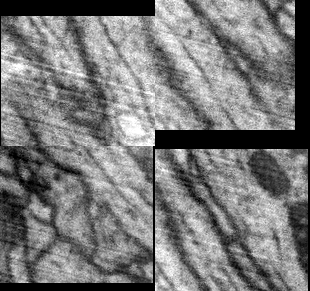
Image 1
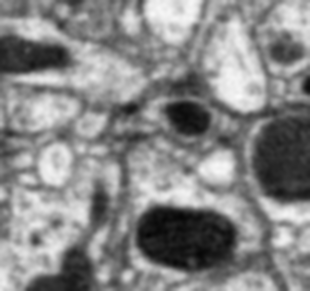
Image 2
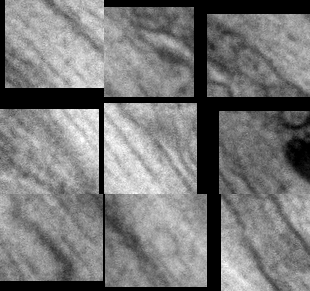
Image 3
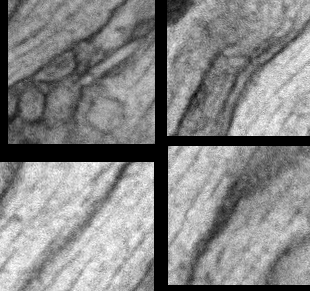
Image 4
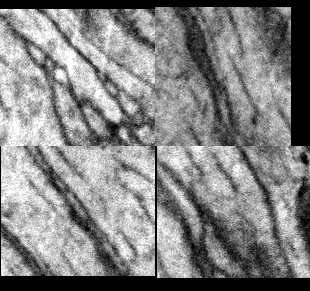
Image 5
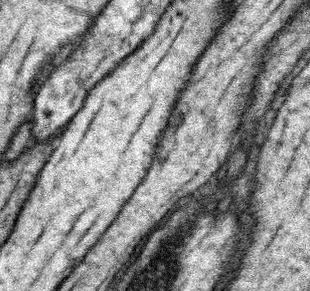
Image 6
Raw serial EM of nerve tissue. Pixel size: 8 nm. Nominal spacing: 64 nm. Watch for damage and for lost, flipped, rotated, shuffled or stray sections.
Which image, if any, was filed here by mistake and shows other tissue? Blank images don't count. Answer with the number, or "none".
2

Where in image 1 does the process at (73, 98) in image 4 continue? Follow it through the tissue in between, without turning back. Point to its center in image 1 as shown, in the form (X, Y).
(64, 188)

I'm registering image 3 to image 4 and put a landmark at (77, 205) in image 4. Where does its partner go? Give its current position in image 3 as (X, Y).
(83, 17)

